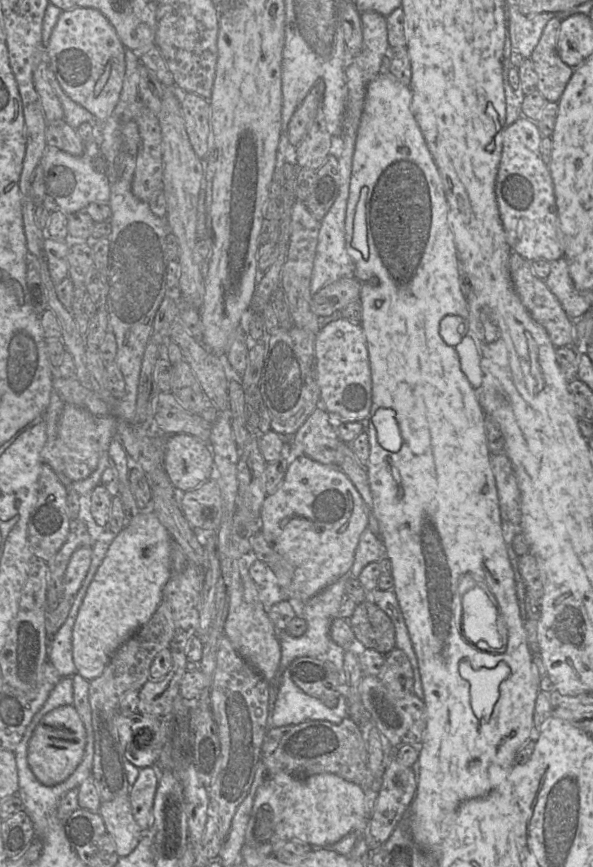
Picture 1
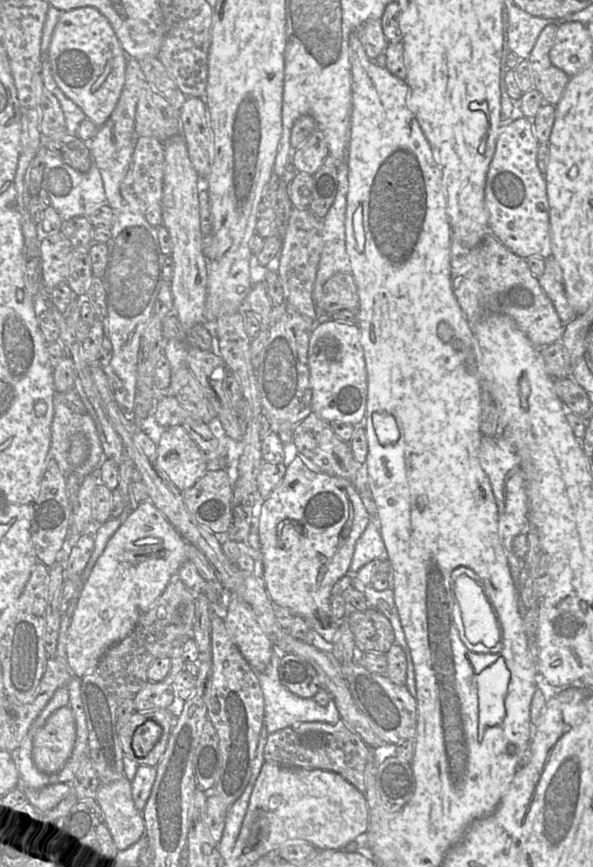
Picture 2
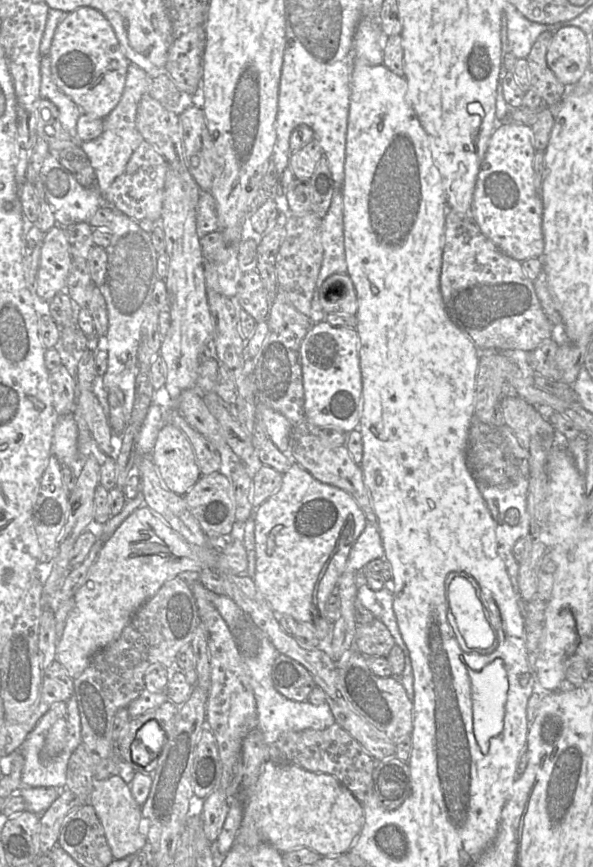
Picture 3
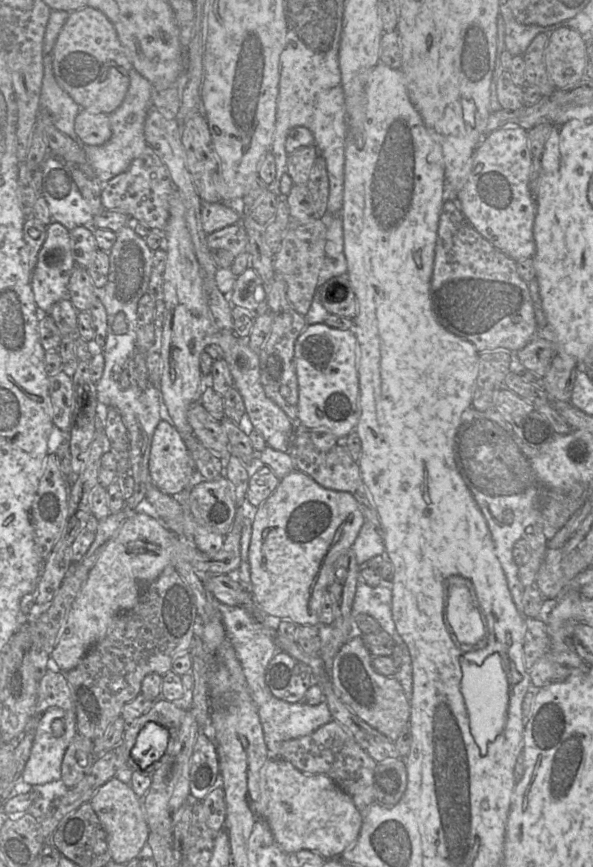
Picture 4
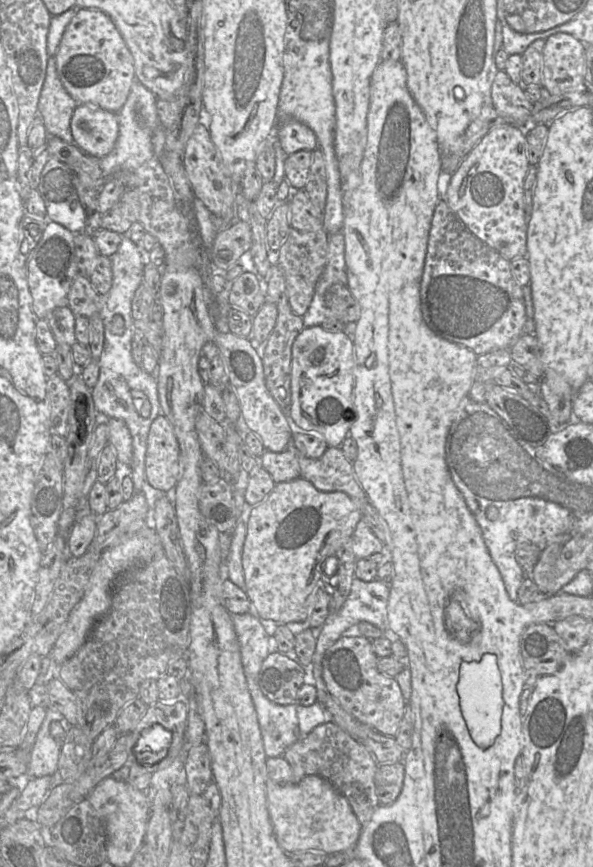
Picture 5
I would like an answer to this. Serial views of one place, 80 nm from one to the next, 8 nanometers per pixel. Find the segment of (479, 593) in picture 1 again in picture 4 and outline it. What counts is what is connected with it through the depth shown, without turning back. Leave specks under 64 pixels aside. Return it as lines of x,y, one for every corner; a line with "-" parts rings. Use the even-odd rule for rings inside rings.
448,585
446,618
461,643
476,645
487,637
484,617
466,586

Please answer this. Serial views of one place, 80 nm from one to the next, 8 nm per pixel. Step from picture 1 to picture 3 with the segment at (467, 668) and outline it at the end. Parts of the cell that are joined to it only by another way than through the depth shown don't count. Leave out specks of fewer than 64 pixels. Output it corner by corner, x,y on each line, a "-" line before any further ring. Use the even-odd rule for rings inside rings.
496,658
480,671
468,668
473,701
473,728
483,754
489,751
490,739
504,727
509,681
504,661

